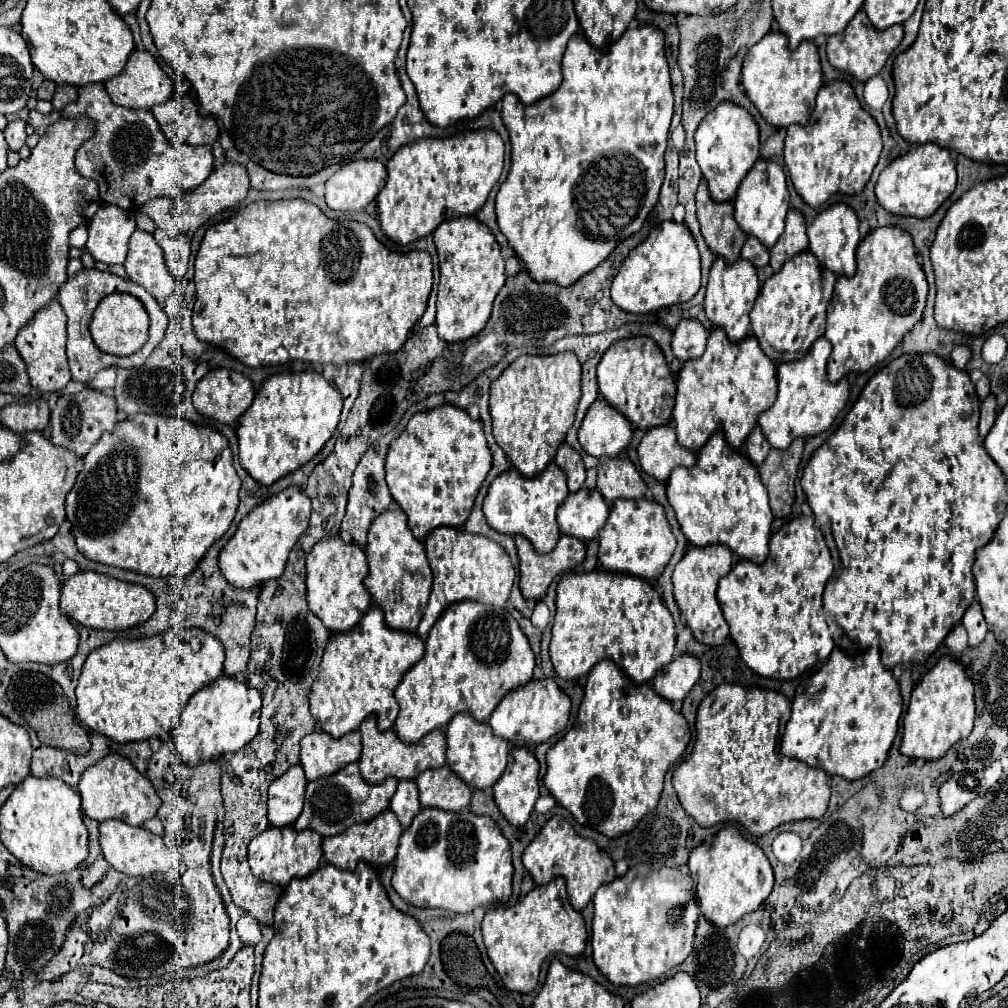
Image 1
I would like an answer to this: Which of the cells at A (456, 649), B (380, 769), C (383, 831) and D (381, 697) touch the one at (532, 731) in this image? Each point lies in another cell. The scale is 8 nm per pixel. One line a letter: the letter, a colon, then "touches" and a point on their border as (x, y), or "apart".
A: touches (506, 695)
B: apart
C: apart
D: apart

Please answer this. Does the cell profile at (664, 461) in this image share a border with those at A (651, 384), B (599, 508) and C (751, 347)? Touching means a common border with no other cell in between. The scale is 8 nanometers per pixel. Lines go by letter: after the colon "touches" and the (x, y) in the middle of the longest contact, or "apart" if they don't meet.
A: touches (658, 426)
B: apart
C: touches (679, 442)

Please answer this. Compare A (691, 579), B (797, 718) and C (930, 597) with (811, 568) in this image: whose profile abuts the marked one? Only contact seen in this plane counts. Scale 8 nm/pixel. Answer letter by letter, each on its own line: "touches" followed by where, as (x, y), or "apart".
A: touches (718, 602)
B: touches (825, 660)
C: touches (828, 581)

